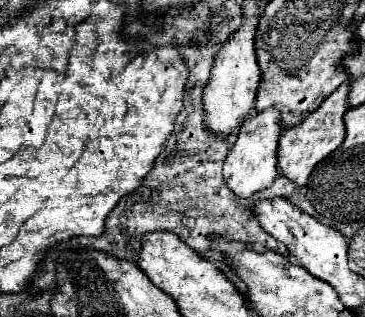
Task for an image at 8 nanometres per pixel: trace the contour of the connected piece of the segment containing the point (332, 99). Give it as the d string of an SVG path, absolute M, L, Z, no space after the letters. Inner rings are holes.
M342 83L298 127L282 131L280 143L278 143L278 171L280 171L280 175L284 175L292 183L304 187L308 177L310 177L310 173L312 173L312 169L316 167L316 163L320 163L324 157L328 157L334 149L340 147L340 143L344 141L342 115L346 113L346 97L348 97L348 83Z

